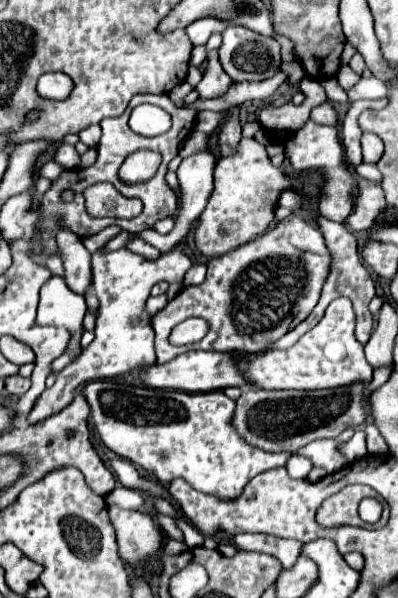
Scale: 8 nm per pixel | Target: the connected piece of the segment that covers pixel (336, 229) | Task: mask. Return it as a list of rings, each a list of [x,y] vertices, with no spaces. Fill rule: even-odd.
[[[324,217],[318,219],[318,227],[320,227],[320,231],[322,231],[322,235],[324,235],[324,239],[326,239],[326,245],[328,245],[330,253],[332,253],[332,271],[330,271],[330,275],[328,275],[328,281],[326,281],[324,289],[322,289],[322,297],[320,297],[318,305],[314,307],[314,311],[312,311],[298,327],[294,327],[290,333],[286,333],[282,339],[278,339],[270,349],[288,349],[288,347],[292,347],[306,331],[310,331],[310,329],[322,319],[322,315],[324,315],[324,311],[326,311],[326,305],[328,305],[332,299],[342,297],[342,295],[348,297],[348,299],[352,299],[352,303],[354,303],[354,311],[356,311],[356,317],[358,317],[356,331],[358,331],[360,343],[366,345],[368,339],[370,339],[370,335],[372,335],[374,319],[372,319],[372,313],[370,313],[368,305],[370,305],[370,301],[372,301],[374,295],[376,295],[376,283],[374,283],[374,279],[370,277],[370,271],[360,263],[356,237],[354,237],[352,233],[348,233],[348,229],[346,229],[342,223],[334,223],[334,221],[324,219]]]

